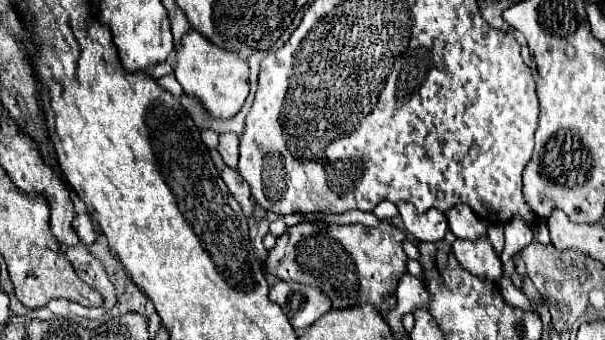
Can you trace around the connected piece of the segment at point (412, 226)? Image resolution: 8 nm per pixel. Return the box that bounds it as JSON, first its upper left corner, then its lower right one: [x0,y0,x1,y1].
[398,203,448,243]

